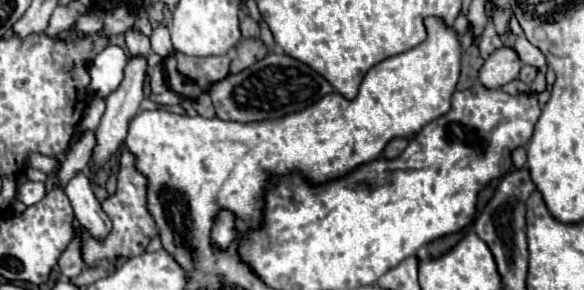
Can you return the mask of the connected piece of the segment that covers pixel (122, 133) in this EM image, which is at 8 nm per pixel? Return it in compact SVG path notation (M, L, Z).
M130 56L126 68L124 68L124 80L120 82L120 86L106 98L106 112L98 124L98 128L94 130L94 136L96 136L96 146L92 150L92 156L90 156L90 172L96 174L106 162L110 162L110 158L120 150L120 146L124 144L126 140L126 134L128 134L128 128L130 128L130 120L138 114L138 108L140 108L140 102L144 100L144 94L142 94L142 84L144 84L144 78L148 76L148 62L144 56Z

